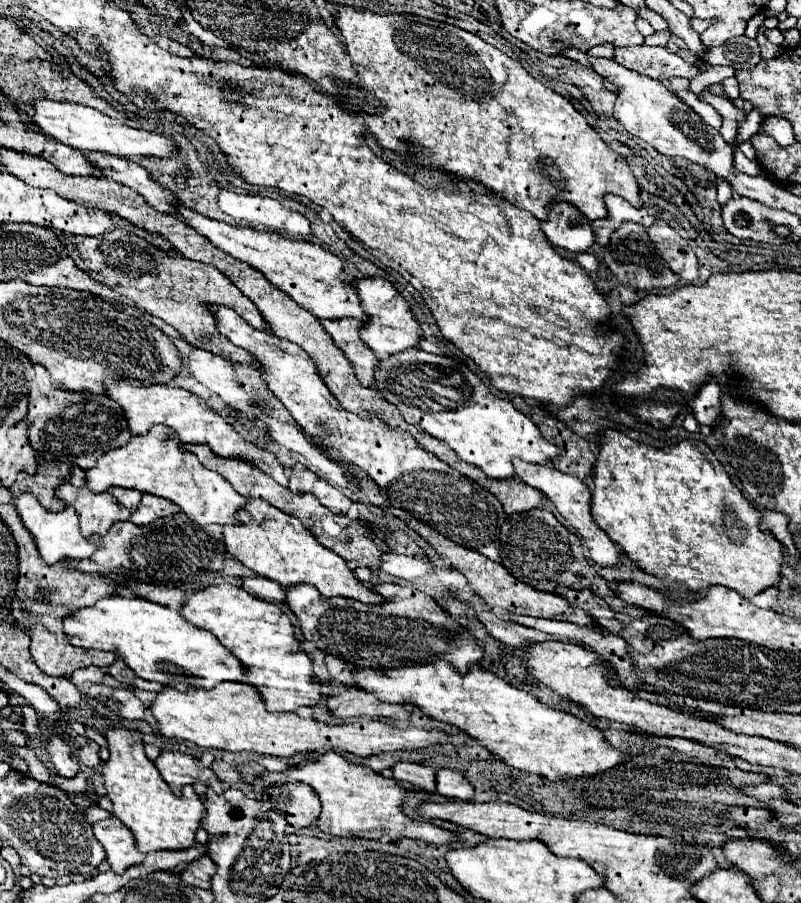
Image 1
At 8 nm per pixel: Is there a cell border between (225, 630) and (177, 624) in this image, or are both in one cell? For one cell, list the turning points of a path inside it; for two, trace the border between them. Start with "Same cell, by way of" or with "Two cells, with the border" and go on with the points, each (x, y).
Two cells, with the border (181, 612), (182, 616), (194, 626), (199, 626), (201, 629), (215, 634), (218, 640), (240, 660), (241, 665), (247, 666), (245, 678), (242, 680)

